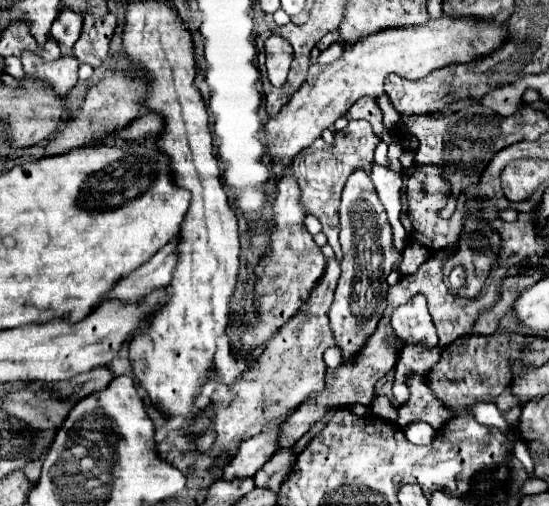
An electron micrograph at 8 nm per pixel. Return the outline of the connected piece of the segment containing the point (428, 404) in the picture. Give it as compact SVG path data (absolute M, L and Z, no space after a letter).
M410 376L410 400L398 408L398 426L406 426L414 420L424 420L432 428L440 428L446 420L450 420L454 414L450 408L442 406L442 400L438 400L428 388L426 382L422 382L420 376Z

